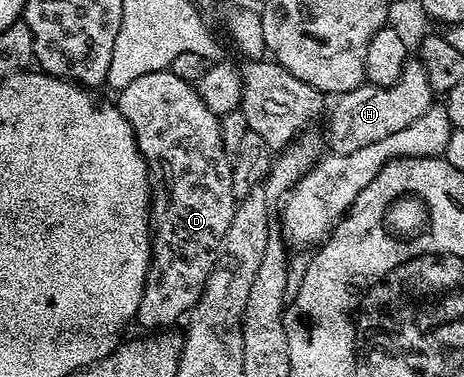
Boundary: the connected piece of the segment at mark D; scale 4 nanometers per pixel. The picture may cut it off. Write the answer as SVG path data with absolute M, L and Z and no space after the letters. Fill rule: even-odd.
M170 69L148 72L147 75L139 76L133 80L127 87L119 89L116 96L116 105L118 111L124 116L124 120L128 120L128 124L132 128L132 132L136 136L136 144L138 151L142 153L142 158L146 162L146 167L150 173L150 197L152 199L152 221L150 224L150 233L152 241L150 244L150 267L146 273L146 283L144 284L144 296L140 296L140 308L138 309L137 325L147 326L145 329L150 332L158 332L163 328L170 328L173 322L178 322L187 317L194 305L200 300L202 289L206 287L208 276L212 272L212 268L218 259L218 253L222 251L222 241L228 232L228 224L232 224L232 216L234 215L234 207L236 199L232 192L232 165L231 155L226 153L224 144L222 143L222 133L220 132L219 115L213 114L208 108L208 104L204 104L204 100L198 95L197 89L191 83L180 80L180 76L176 76Z

